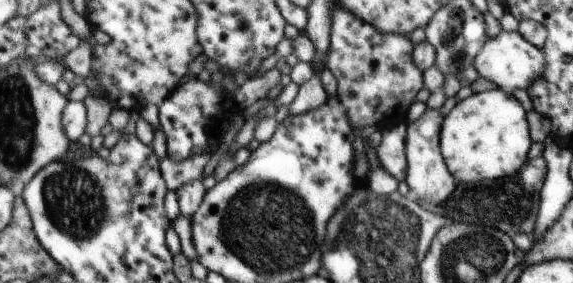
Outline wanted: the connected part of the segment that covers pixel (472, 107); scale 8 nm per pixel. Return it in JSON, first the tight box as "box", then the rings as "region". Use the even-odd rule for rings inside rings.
{"box":[440,88,531,183],"region":[[[499,88],[473,93],[458,102],[444,117],[440,130],[441,154],[457,183],[497,180],[515,174],[528,161],[531,144],[523,106]]]}

